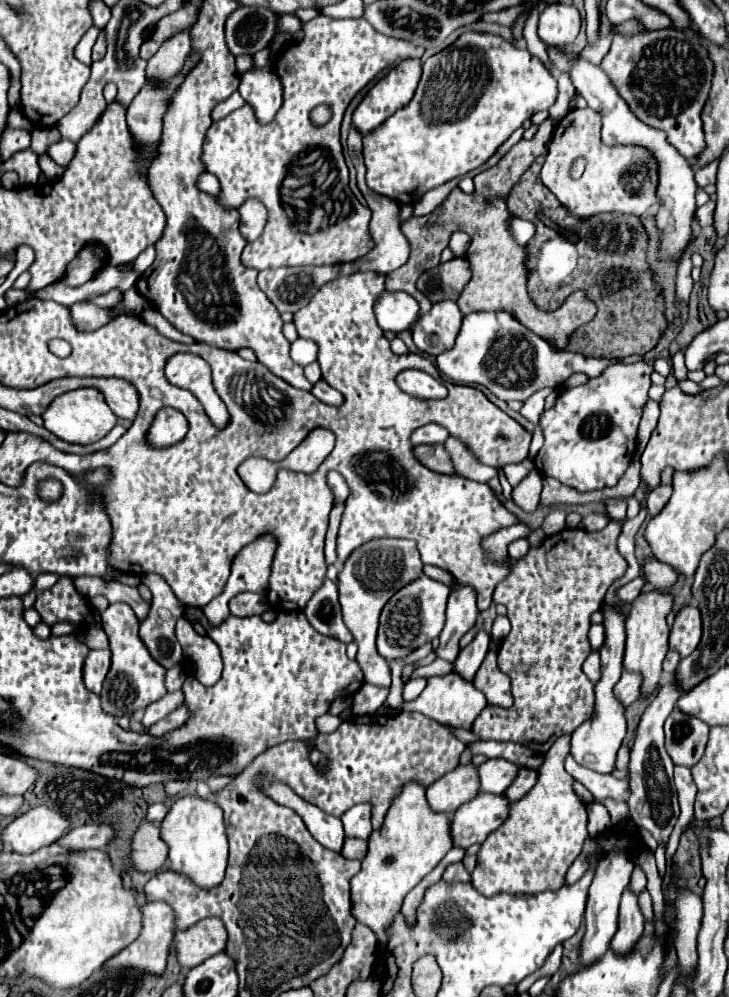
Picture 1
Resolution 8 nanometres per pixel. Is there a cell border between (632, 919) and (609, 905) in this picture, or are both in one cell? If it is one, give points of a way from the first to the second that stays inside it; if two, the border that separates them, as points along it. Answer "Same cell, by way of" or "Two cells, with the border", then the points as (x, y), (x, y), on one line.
Two cells, with the border (610, 948), (611, 941), (613, 940), (613, 937), (615, 936), (615, 933), (618, 929), (618, 912), (620, 909), (620, 902), (623, 893), (628, 888)

